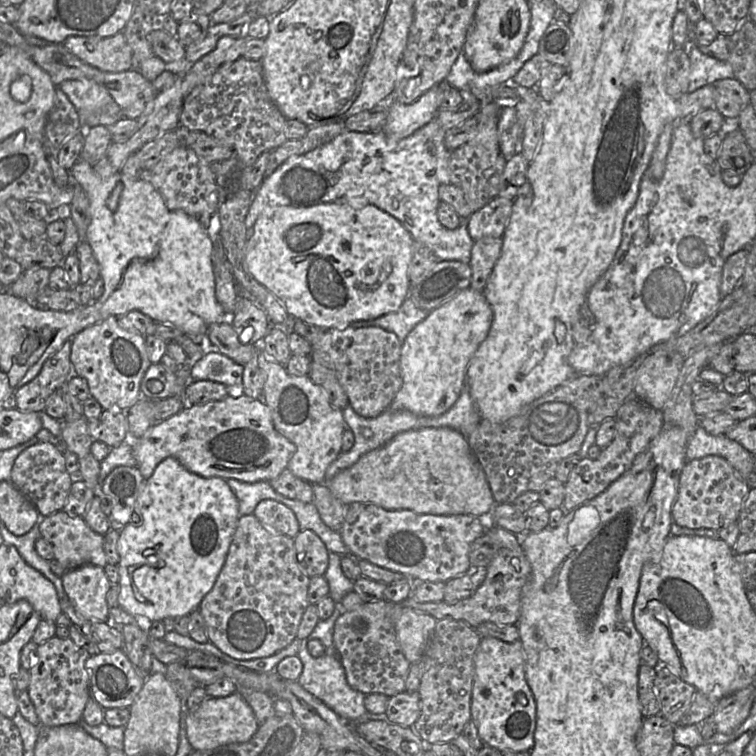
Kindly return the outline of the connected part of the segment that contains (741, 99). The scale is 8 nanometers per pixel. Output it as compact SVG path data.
M734 77L717 80L711 85L714 87L714 107L727 122L734 122L750 104L750 91Z

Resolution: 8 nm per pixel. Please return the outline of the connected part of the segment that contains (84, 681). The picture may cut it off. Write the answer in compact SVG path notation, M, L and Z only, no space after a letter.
M54 636L38 645L32 666L29 669L30 680L27 692L34 705L40 726L53 727L67 724L78 724L82 720L83 711L90 699L90 676L85 666L90 654L78 647L70 637L61 639Z

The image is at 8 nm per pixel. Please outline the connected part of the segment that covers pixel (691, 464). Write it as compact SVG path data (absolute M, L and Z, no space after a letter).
M709 455L687 461L678 485L678 492L672 506L672 523L681 527L720 530L739 518L750 487L724 458Z

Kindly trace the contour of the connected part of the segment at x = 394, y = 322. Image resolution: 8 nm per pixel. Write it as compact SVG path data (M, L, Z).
M411 298L404 300L400 308L392 313L385 314L372 320L360 320L353 322L353 328L380 327L386 331L393 332L402 343L409 332L422 320L429 312L420 309L415 305Z

